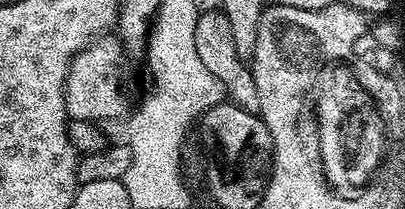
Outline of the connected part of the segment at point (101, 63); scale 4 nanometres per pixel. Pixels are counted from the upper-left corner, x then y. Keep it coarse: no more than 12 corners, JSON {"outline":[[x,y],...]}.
{"outline":[[112,33],[72,58],[69,120],[125,118],[126,52]]}

